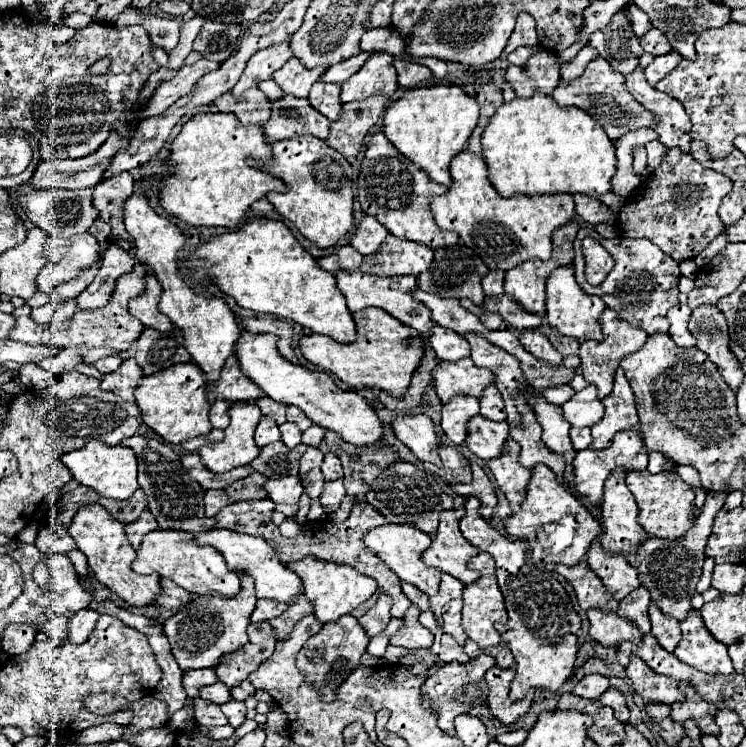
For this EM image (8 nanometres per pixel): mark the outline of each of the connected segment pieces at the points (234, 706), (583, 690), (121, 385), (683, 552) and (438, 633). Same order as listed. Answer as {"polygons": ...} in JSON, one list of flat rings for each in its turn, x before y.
{"polygons":[[[228,701,228,703,224,703,222,705,222,713,228,717,228,721,230,721,230,725,236,729,236,727,240,727,244,721,246,721,246,707,244,707,244,703,240,703,240,701]],[[586,675,576,687,574,687,574,695,584,697,584,699,600,699,600,695,608,689,608,679,602,675]],[[126,359,120,365,120,371,114,371,102,379,102,389,116,393,124,401,134,401,134,391,142,377,144,377,144,373,134,363,134,359]],[[708,493,704,507,700,509,700,515,696,519,696,527,688,535,684,535,684,539,672,541,672,539,650,537,644,541,640,551,636,551,636,555,628,555,630,565,638,569,638,579,650,591,652,603,656,603,664,615,674,617,676,621,686,619,692,611,690,599,694,597,696,583,700,581,700,575,702,575,702,563,706,559,704,547,712,531,714,517,724,505,724,499,726,499,726,493]],[[430,610,421,612,419,621,434,634,434,643,429,649,432,653,438,655,441,649,441,637,443,635,443,631,437,625,434,614]]]}

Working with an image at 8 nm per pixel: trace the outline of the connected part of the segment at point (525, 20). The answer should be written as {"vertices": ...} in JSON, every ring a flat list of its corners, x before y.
{"vertices":[[522,13,516,21,516,27,508,39,508,45,506,45,506,53,514,51,516,47,520,45,538,45,538,39,536,39,536,27,534,27,534,19,528,15,528,13]]}

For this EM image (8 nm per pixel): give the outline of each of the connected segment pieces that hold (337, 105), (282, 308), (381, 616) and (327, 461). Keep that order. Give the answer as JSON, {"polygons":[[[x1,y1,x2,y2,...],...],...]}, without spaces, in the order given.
{"polygons":[[[314,83,308,95,310,105,320,111,330,121,338,121,342,117,342,101,340,101,340,85,332,83]],[[252,217,242,229,214,237,196,249,190,255,188,267,196,271,194,279,212,277,240,307,300,323,312,333,328,335,340,343,356,341,356,323,344,295,336,287,336,277,320,269,316,259,282,221]],[[382,595,378,599,378,603,364,615,358,619,358,623,362,625,362,629,366,631,368,637,376,637,378,633,382,633,386,629,386,625,390,623,390,607,392,607,392,599,390,595]],[[328,453,328,455,324,457,322,473,324,473,324,479,326,479,326,481,342,479,342,463,340,463,340,459,338,459,334,453]]]}

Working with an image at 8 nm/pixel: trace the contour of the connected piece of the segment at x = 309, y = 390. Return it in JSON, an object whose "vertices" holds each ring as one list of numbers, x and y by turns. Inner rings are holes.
{"vertices":[[242,329,240,339,234,345,234,355,240,363,240,371,244,371,264,395,284,405,296,405,314,425,340,433,352,445,376,445,382,441,382,423,366,399,354,391,342,391,328,373,310,371,284,359,278,351,278,335,250,333]]}

